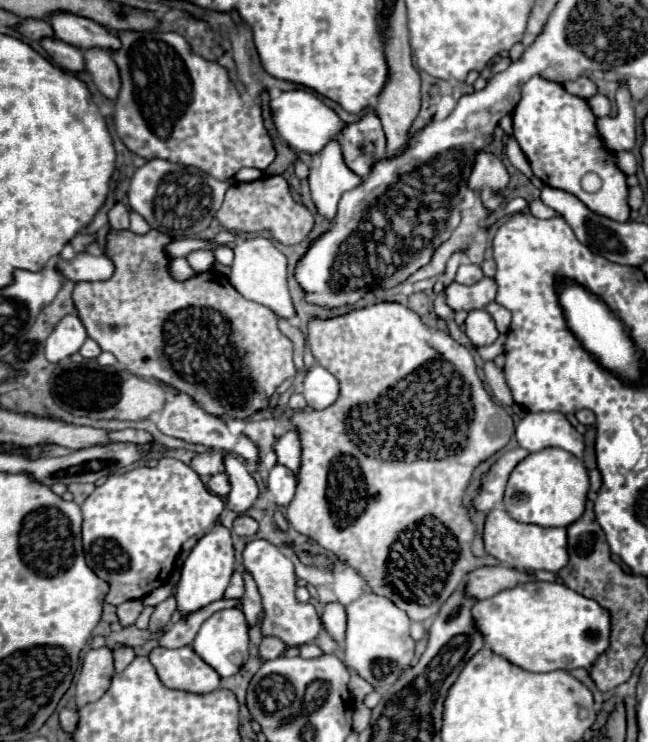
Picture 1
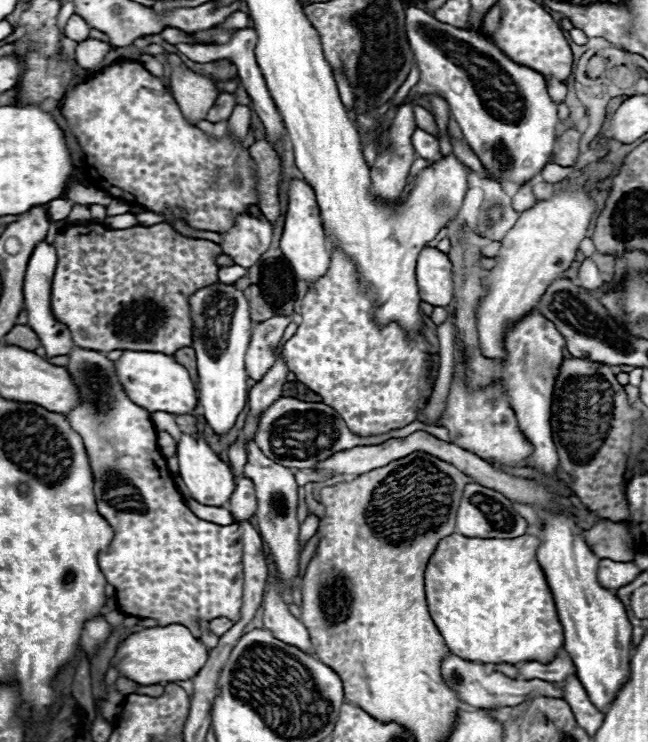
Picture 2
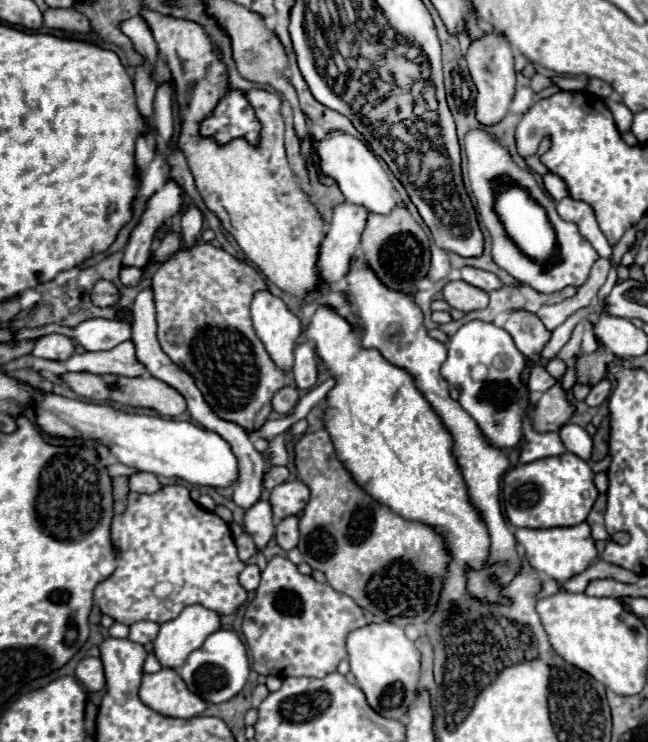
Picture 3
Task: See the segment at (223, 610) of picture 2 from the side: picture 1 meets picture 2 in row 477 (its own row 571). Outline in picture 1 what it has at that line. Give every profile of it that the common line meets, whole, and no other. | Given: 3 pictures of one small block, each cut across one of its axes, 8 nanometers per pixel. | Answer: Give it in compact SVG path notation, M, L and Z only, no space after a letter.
M160 458L154 468L140 466L122 474L108 476L108 480L102 486L96 486L96 490L82 504L84 556L92 572L110 584L106 602L118 606L126 600L144 598L154 588L166 584L180 546L188 538L206 532L218 520L222 510L224 502L216 494L208 492L204 482L190 466L174 458Z

